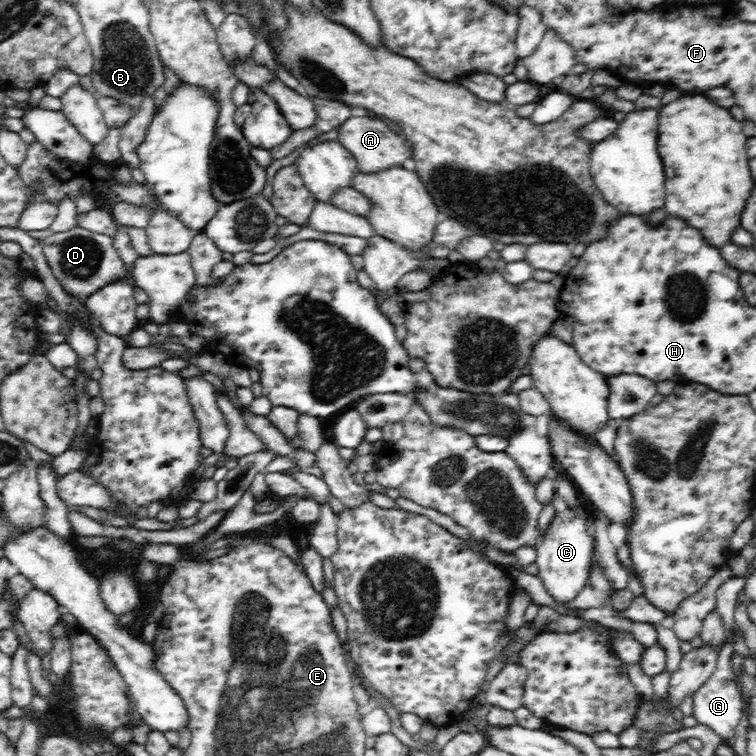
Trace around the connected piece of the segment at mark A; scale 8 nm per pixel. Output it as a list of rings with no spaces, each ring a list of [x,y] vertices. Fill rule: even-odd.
[[[356,116],[345,120],[338,129],[337,141],[350,151],[357,160],[359,172],[373,173],[384,171],[385,168],[410,166],[413,145],[401,133],[394,133],[384,121],[378,117]]]

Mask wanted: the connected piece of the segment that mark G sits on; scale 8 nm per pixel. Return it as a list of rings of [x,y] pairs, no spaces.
[[[728,639],[722,646],[714,672],[706,682],[698,688],[690,698],[694,702],[692,716],[699,724],[712,728],[716,734],[725,740],[725,744],[731,744],[734,738],[736,727],[742,718],[742,696],[736,679],[732,677],[732,654],[734,647],[732,641]]]

